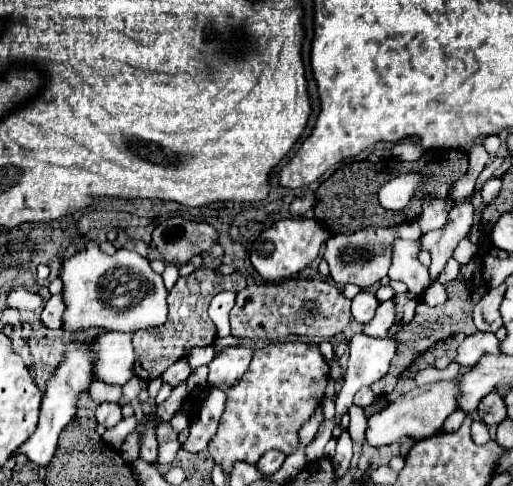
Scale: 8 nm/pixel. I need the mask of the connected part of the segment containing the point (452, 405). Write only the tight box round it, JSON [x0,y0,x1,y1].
[367,381,461,447]

